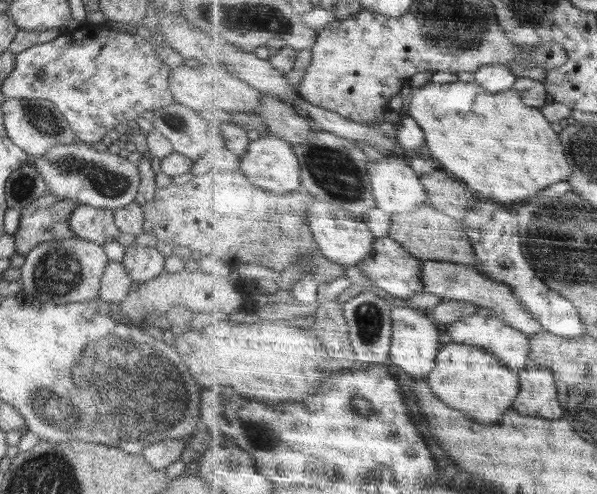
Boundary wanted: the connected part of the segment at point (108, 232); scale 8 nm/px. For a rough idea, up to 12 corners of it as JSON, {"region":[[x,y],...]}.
{"region":[[81,203],[68,224],[76,237],[101,245],[122,235],[113,209]]}

